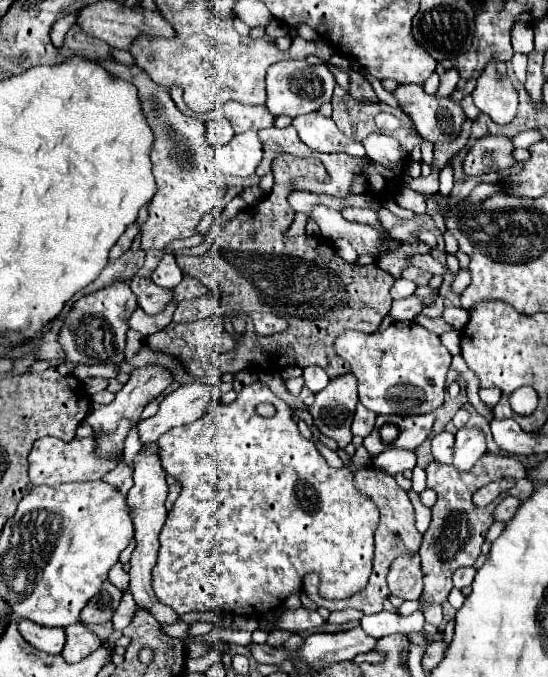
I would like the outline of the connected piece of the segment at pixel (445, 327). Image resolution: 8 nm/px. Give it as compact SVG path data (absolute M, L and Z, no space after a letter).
M424 313L416 315L416 319L414 319L414 321L416 321L418 325L422 325L422 327L426 327L428 331L436 333L436 335L440 335L440 333L444 333L444 331L450 331L450 329L452 329L448 323L444 323L444 319L430 319L430 317L426 317Z

